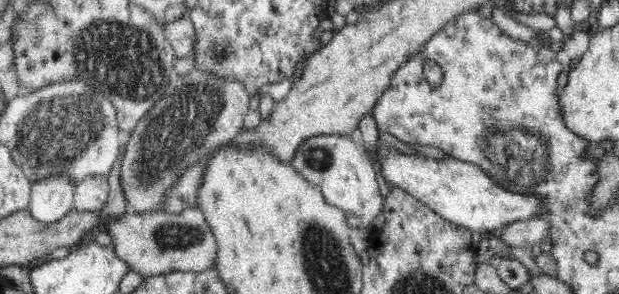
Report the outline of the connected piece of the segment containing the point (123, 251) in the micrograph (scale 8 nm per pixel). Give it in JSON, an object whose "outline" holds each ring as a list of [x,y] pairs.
{"outline":[[[187,208],[177,214],[163,210],[151,210],[137,214],[127,212],[107,227],[111,235],[113,250],[118,259],[128,264],[129,269],[144,278],[159,274],[178,273],[179,271],[206,271],[216,264],[217,242],[201,208]]]}

